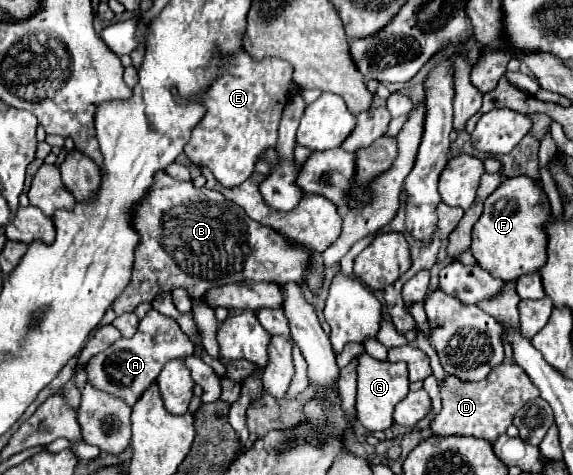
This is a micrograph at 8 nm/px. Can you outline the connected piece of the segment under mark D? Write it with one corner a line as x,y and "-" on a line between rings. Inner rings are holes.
494,368
490,376
472,384
456,376
446,376
440,382
442,410
432,420
430,430
434,436
474,436
494,444
496,438
504,434
506,428
512,424
514,414
526,404
526,400
532,400
536,396
540,396
540,392
538,388
534,388
534,384
522,372
522,368
510,368
510,372
506,372
506,382
504,382
504,368
-
492,374
498,382
492,382

